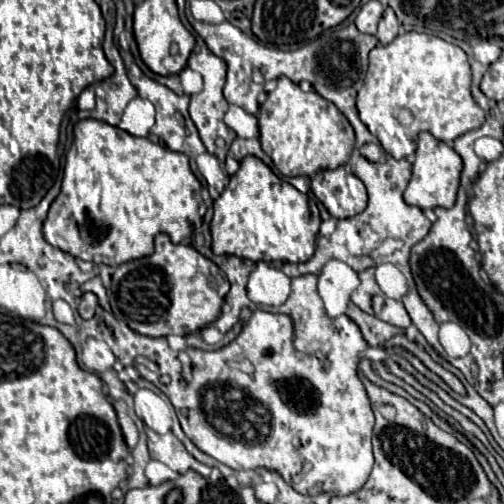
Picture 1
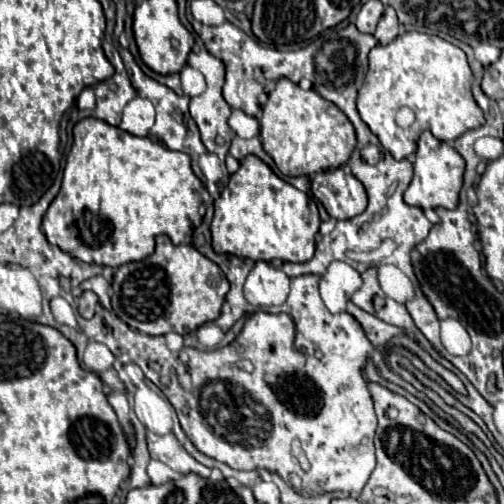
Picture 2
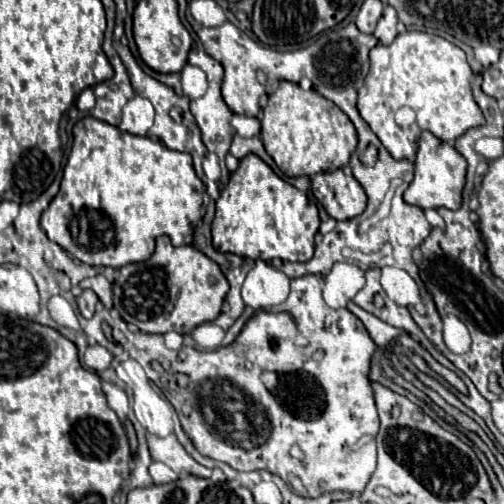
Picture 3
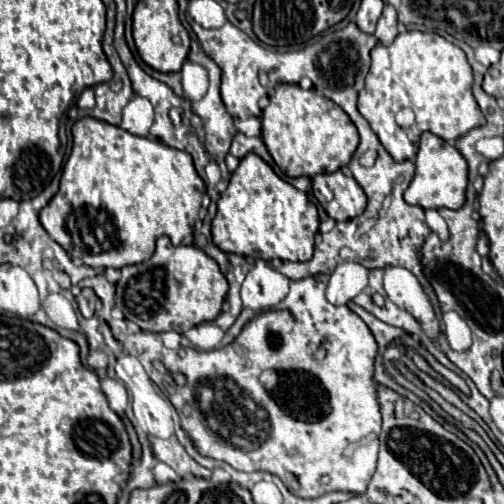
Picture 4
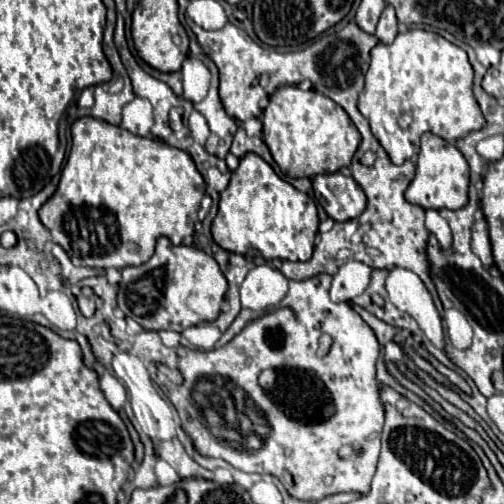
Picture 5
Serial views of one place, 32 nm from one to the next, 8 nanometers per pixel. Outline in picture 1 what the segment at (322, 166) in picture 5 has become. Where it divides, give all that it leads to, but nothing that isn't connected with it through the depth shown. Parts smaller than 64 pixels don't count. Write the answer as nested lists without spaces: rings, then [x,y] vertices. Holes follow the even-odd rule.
[[[280,76],[276,82],[276,88],[268,92],[268,100],[262,104],[258,114],[258,128],[260,128],[260,144],[262,150],[272,158],[274,166],[284,176],[312,176],[320,170],[338,168],[348,162],[350,152],[354,148],[354,130],[350,122],[344,118],[344,114],[328,100],[324,100],[318,92],[300,90],[300,86],[286,76]]]

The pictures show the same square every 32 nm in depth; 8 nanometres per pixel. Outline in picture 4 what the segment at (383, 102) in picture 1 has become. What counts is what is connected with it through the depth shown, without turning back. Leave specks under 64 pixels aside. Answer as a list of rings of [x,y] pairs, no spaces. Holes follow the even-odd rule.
[[[410,30],[398,34],[390,46],[376,44],[370,56],[372,64],[358,96],[358,110],[396,162],[416,156],[418,140],[424,130],[430,130],[446,142],[454,142],[468,130],[486,124],[472,96],[472,68],[466,62],[466,54],[446,38]],[[404,106],[412,108],[416,114],[416,122],[408,130],[394,122],[394,114]]]

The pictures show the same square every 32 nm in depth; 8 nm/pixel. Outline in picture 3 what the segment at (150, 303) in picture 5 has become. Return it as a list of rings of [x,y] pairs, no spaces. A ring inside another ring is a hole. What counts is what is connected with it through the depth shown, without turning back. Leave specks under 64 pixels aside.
[[[160,236],[156,238],[156,252],[148,260],[126,264],[118,270],[112,292],[114,308],[122,320],[138,326],[138,330],[148,334],[166,334],[172,330],[188,334],[196,326],[218,318],[228,292],[228,280],[218,264],[193,245],[172,246],[168,236]]]

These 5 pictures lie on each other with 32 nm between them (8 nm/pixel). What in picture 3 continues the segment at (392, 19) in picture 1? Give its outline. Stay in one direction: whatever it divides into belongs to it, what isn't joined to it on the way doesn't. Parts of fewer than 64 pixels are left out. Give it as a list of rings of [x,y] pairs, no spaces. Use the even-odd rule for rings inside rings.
[[[386,6],[384,8],[384,14],[382,18],[378,20],[378,26],[376,26],[376,32],[374,36],[380,40],[380,44],[388,46],[396,36],[398,36],[398,18],[396,18],[396,10],[392,6]]]

